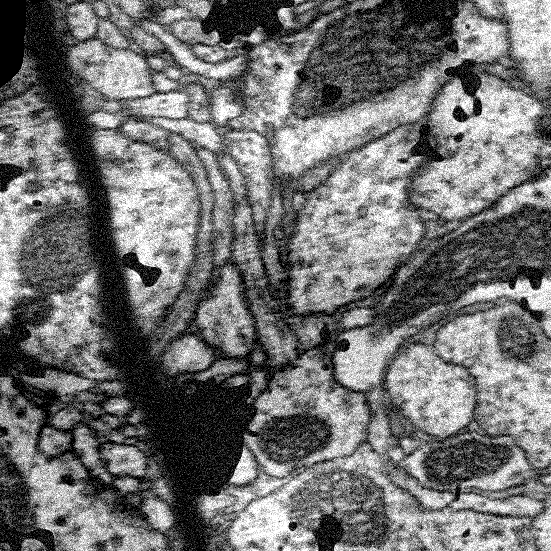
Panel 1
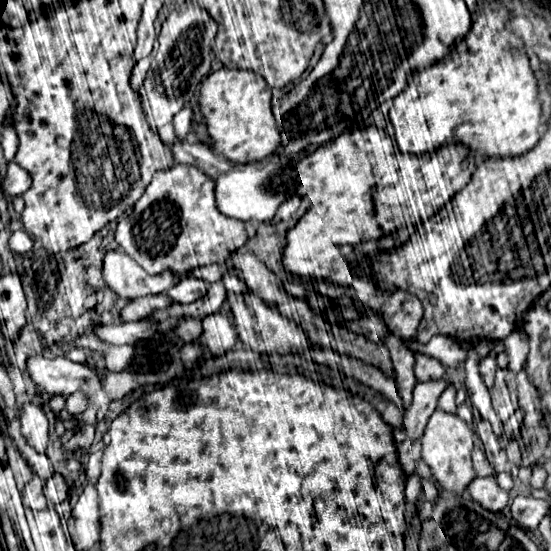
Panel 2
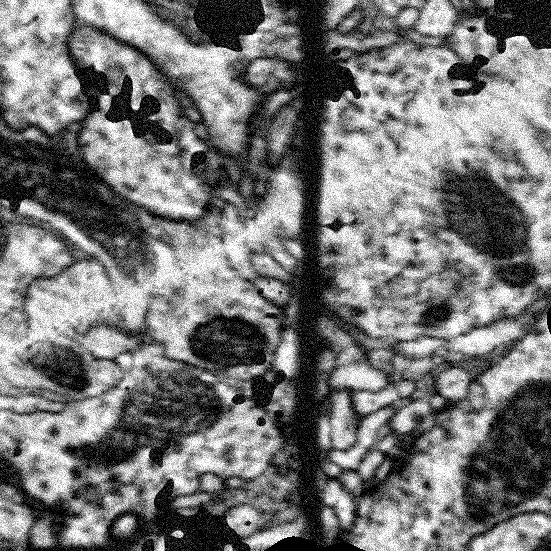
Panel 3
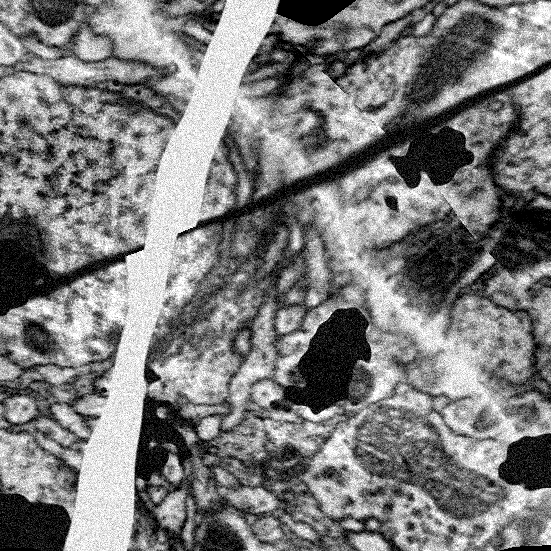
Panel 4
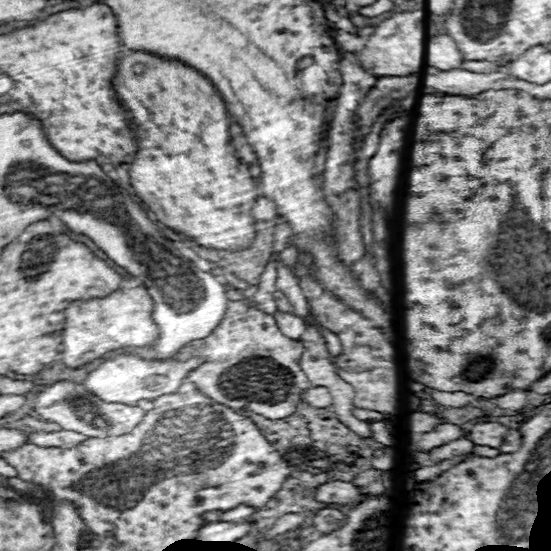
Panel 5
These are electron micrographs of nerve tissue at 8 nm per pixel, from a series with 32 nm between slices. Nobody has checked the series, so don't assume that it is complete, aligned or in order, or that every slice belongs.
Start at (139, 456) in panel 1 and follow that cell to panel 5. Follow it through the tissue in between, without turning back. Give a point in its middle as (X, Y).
(457, 448)

